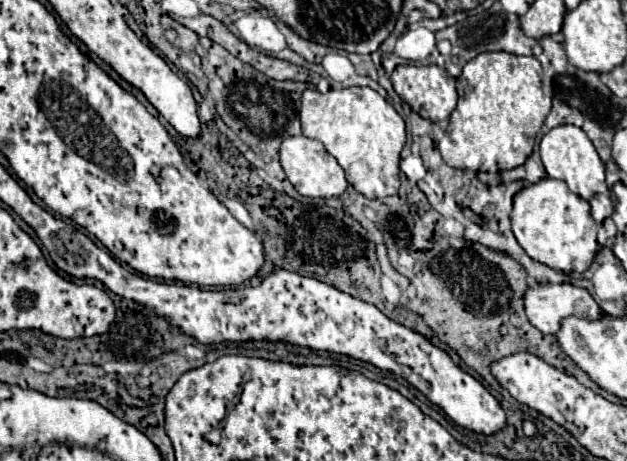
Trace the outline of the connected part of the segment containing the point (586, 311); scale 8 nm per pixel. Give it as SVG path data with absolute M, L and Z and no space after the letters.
M540 284L538 288L528 288L524 306L530 322L544 334L556 334L560 330L560 322L568 316L586 318L586 320L598 320L602 316L598 302L588 294L588 290L572 284Z

